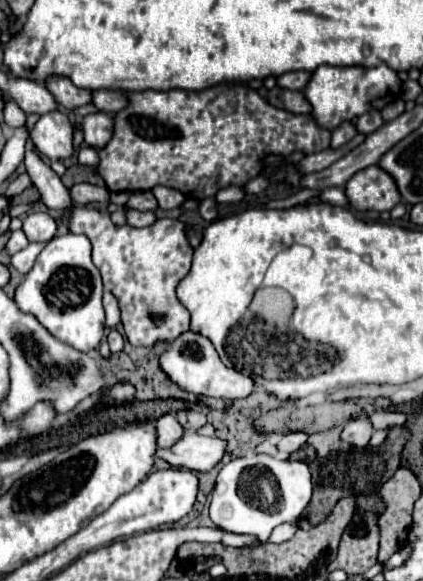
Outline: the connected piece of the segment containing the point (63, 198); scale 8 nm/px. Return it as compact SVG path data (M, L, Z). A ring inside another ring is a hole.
M30 138L26 140L24 166L26 166L28 176L32 178L32 184L40 190L40 200L48 208L52 208L52 210L66 210L72 204L68 188L62 186L62 182L56 176L56 172L48 164L44 164L44 160L36 154L36 148L30 142Z

